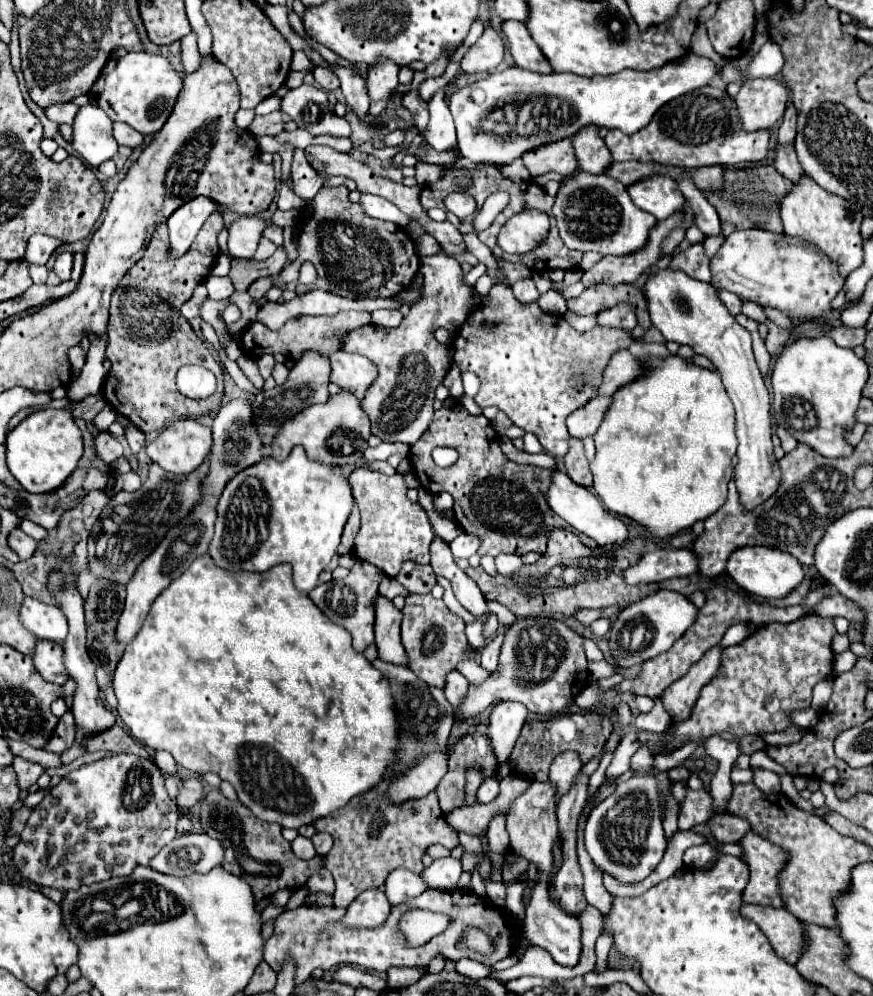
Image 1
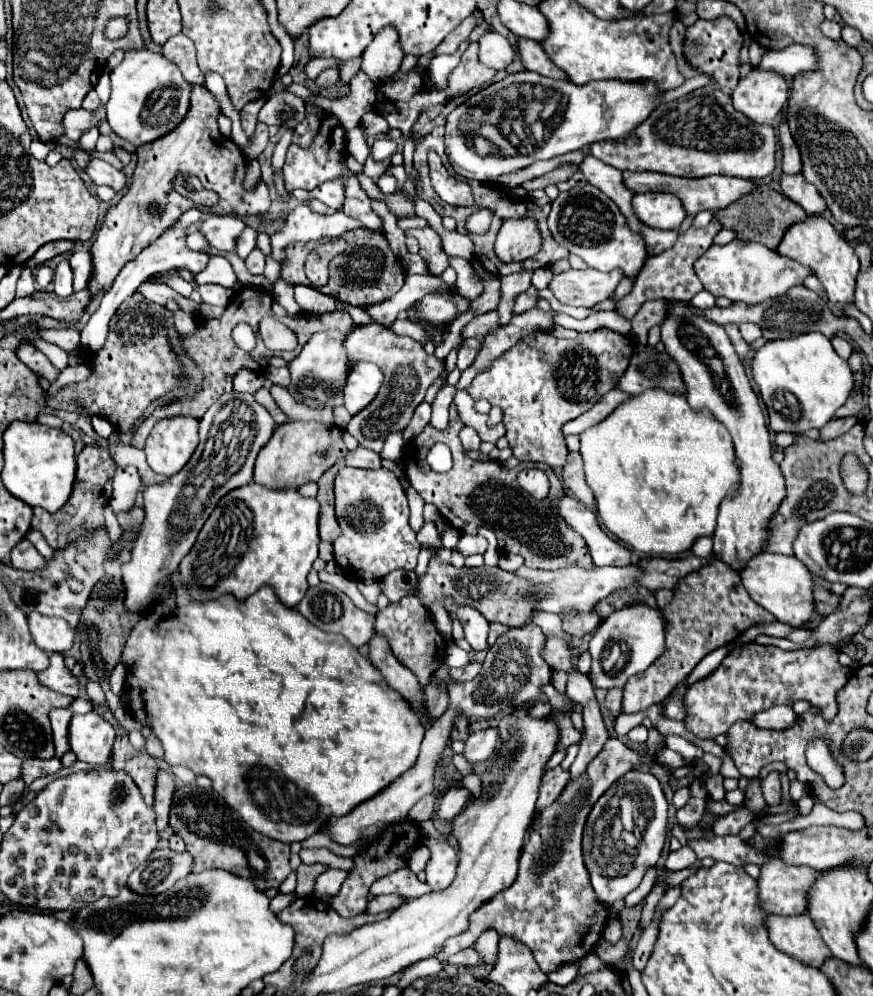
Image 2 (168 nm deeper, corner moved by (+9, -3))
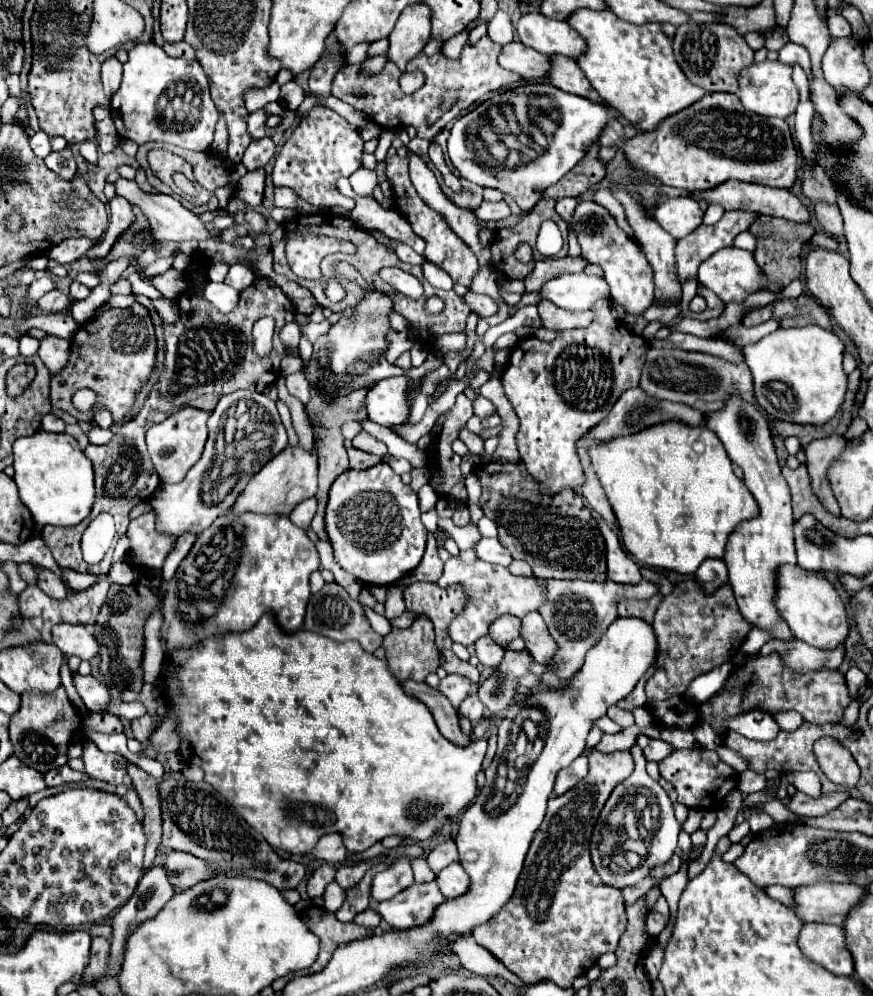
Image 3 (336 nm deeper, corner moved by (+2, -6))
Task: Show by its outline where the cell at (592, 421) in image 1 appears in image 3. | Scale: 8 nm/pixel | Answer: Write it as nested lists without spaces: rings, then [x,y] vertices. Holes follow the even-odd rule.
[[[639,387],[635,389],[627,389],[619,401],[613,405],[611,413],[601,421],[601,425],[595,425],[595,429],[587,431],[581,439],[611,439],[617,435],[631,435],[637,433],[649,425],[655,423],[663,423],[663,421],[683,421],[687,425],[701,425],[703,423],[703,413],[699,413],[697,409],[691,409],[683,403],[671,403],[671,401],[661,401],[655,397],[647,397],[647,393],[643,393]]]

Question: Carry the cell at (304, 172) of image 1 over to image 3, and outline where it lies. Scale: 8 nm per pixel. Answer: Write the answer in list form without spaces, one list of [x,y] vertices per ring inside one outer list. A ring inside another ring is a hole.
[[[315,105],[309,115],[299,123],[289,141],[281,147],[275,167],[273,167],[273,183],[275,187],[291,187],[301,195],[307,203],[315,207],[343,207],[352,211],[356,205],[352,198],[341,195],[335,187],[339,177],[349,177],[361,167],[363,157],[363,139],[359,129],[349,125],[341,115],[331,111],[329,107]]]

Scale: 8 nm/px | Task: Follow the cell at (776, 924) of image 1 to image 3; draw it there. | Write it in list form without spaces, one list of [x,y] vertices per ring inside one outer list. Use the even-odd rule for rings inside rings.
[[[805,923],[799,931],[799,949],[811,961],[823,965],[831,973],[851,975],[853,957],[845,949],[843,931],[839,925]]]

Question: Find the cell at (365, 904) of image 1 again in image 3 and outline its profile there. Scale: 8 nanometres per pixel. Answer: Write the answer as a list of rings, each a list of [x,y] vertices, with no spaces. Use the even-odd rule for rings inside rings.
[[[435,881],[423,885],[415,883],[399,895],[379,903],[377,911],[393,929],[409,929],[429,921],[433,909],[443,901],[445,897],[437,889]]]

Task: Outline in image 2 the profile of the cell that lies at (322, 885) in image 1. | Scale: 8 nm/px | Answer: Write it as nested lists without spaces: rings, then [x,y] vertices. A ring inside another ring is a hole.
[[[330,868],[330,870],[326,870],[318,880],[316,880],[316,890],[314,890],[314,894],[318,896],[318,898],[322,898],[324,894],[330,894],[330,896],[334,896],[334,894],[338,894],[338,890],[340,890],[340,886],[342,886],[342,882],[348,878],[348,874],[344,872],[344,870],[334,870],[334,868]]]

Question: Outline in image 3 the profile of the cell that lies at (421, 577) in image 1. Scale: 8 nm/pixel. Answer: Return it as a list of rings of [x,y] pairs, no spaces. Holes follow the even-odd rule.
[[[395,583],[387,587],[387,599],[385,599],[385,617],[393,619],[399,617],[405,611],[405,601],[403,601],[403,585]]]

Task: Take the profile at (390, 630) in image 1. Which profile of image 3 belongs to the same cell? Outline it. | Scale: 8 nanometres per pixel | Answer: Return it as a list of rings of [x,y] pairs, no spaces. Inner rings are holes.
[[[403,681],[401,683],[403,691],[421,703],[427,705],[427,709],[433,713],[433,719],[445,739],[449,739],[455,745],[469,745],[471,739],[465,737],[459,729],[459,717],[457,709],[451,707],[447,697],[443,697],[437,689],[429,687],[427,683],[415,683],[415,681]]]

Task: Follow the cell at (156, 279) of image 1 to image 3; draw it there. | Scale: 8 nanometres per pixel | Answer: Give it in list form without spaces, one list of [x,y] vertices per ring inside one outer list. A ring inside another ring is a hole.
[[[135,303],[129,309],[107,311],[87,323],[83,323],[71,339],[71,355],[67,367],[51,379],[51,405],[55,409],[67,411],[79,421],[93,421],[93,413],[79,413],[71,405],[71,395],[77,389],[89,387],[97,393],[95,409],[109,409],[115,423],[121,423],[123,417],[133,409],[137,393],[147,383],[155,369],[157,357],[157,339],[155,327],[149,311]]]

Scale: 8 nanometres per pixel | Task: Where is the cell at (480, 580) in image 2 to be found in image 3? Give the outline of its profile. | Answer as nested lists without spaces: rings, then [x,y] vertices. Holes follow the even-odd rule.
[[[413,583],[405,587],[405,603],[409,611],[425,613],[435,625],[435,641],[439,651],[451,649],[453,641],[447,637],[447,625],[463,611],[467,595],[459,585],[439,589],[437,583]]]

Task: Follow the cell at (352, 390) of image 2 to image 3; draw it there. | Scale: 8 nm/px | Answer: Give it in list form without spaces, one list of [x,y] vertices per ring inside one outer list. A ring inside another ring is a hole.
[[[387,377],[369,387],[365,397],[367,415],[371,421],[393,427],[407,423],[409,401],[407,401],[409,377]]]

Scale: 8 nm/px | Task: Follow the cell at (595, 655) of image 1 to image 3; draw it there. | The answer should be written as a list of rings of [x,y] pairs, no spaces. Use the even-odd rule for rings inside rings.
[[[451,557],[445,563],[445,571],[437,581],[441,587],[453,585],[453,583],[461,583],[463,589],[467,591],[467,595],[471,597],[469,605],[465,607],[465,611],[461,615],[457,615],[451,623],[449,623],[449,637],[455,643],[461,643],[465,647],[473,645],[479,637],[487,635],[489,625],[499,617],[499,615],[515,615],[519,619],[523,619],[527,613],[531,611],[539,611],[543,607],[545,601],[545,579],[539,579],[535,575],[531,577],[517,577],[513,575],[507,567],[503,565],[491,565],[491,563],[483,563],[477,559],[475,565],[463,565],[459,561],[459,557]]]

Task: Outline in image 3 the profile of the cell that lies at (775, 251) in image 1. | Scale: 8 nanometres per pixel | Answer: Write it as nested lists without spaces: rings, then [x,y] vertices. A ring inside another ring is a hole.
[[[727,247],[727,249],[719,249],[717,253],[713,253],[707,261],[703,261],[699,265],[699,277],[697,277],[697,281],[703,287],[707,287],[709,291],[713,291],[725,303],[743,303],[749,295],[759,293],[759,291],[771,291],[775,295],[779,295],[783,291],[783,285],[775,285],[775,281],[771,281],[771,279],[767,279],[765,287],[759,285],[759,277],[763,277],[763,275],[765,273],[755,263],[751,251],[737,249],[737,247]]]

